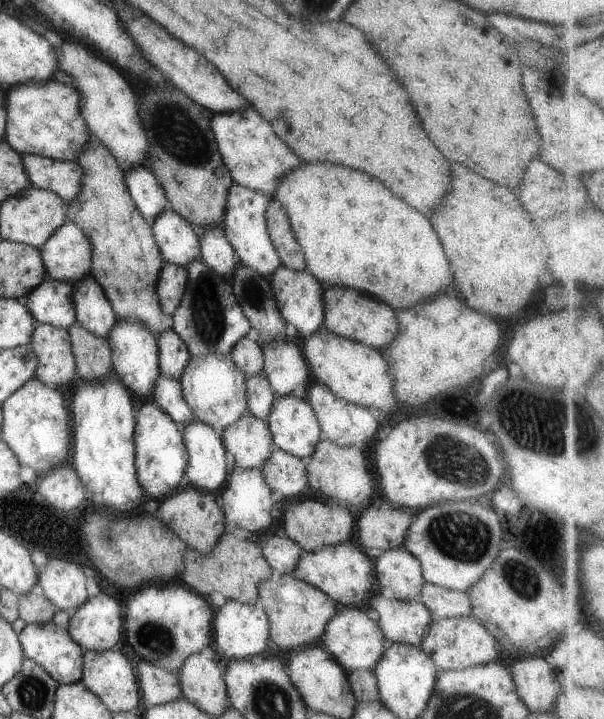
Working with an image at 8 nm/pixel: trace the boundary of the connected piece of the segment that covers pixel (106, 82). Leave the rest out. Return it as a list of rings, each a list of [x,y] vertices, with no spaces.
[[[68,40],[62,46],[58,46],[58,56],[62,60],[58,62],[58,68],[73,78],[72,86],[80,94],[80,114],[89,132],[94,134],[100,140],[100,144],[116,158],[123,172],[148,164],[150,144],[142,120],[138,116],[138,100],[130,84],[114,66],[110,66],[106,60],[98,58],[96,52],[92,54],[92,50],[84,46],[86,44],[80,46]]]

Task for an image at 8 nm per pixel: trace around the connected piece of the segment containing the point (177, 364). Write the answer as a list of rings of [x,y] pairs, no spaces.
[[[173,328],[164,330],[157,335],[158,366],[166,376],[178,379],[182,376],[184,368],[190,362],[191,354],[183,340],[174,332]]]

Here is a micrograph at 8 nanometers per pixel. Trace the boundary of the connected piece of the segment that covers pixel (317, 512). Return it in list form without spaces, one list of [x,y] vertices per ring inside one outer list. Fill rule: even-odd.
[[[315,496],[304,497],[300,500],[298,498],[294,500],[278,498],[277,515],[282,518],[286,536],[292,542],[299,544],[300,548],[306,552],[316,552],[326,546],[346,544],[350,540],[355,540],[356,513],[352,516],[350,510],[352,509],[336,501]]]

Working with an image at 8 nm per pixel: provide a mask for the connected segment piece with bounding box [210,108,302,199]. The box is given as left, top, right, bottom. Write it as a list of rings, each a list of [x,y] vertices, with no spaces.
[[[244,108],[240,112],[212,114],[210,122],[222,162],[233,182],[240,186],[258,190],[272,199],[275,196],[276,184],[282,180],[282,176],[302,166],[302,160],[274,134],[272,126],[252,108]]]

